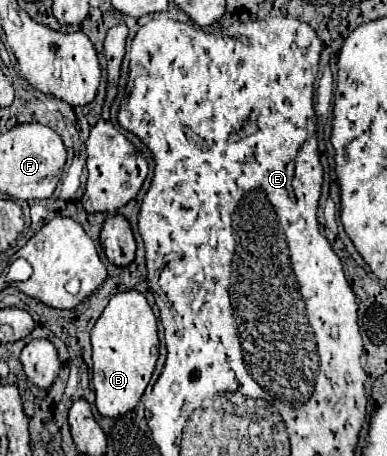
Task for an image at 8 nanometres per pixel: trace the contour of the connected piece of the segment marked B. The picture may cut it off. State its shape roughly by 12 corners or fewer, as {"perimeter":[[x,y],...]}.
{"perimeter":[[145,295],[111,297],[91,331],[97,411],[133,411],[159,357]]}

